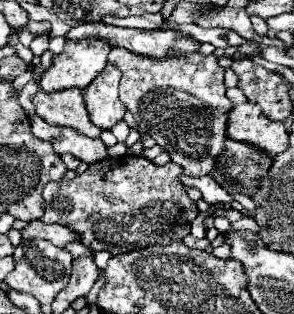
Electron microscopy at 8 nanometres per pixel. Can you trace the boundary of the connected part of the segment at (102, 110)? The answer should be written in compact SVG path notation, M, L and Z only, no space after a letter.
M108 63L106 71L102 71L102 75L82 91L90 119L100 129L112 129L112 125L126 113L124 103L118 99L118 81L120 73Z

